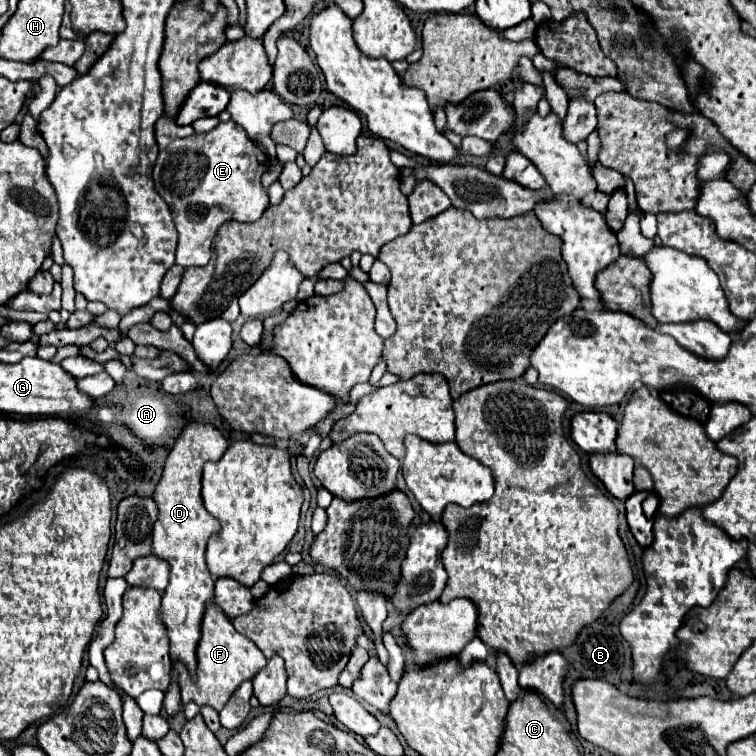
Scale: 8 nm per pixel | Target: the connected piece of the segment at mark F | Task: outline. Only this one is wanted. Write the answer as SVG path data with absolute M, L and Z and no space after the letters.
M213 600L207 602L207 610L205 610L205 616L201 622L201 640L197 644L195 654L197 654L195 674L191 674L183 662L179 662L179 660L173 662L175 670L179 674L181 698L185 704L189 700L193 700L199 706L209 704L215 710L221 710L225 706L225 702L229 700L229 696L235 692L235 688L243 680L253 678L255 672L267 664L267 658L263 656L263 652L259 652L259 648L255 644L251 644L251 640L247 640L243 634L235 632L231 618L227 618Z

